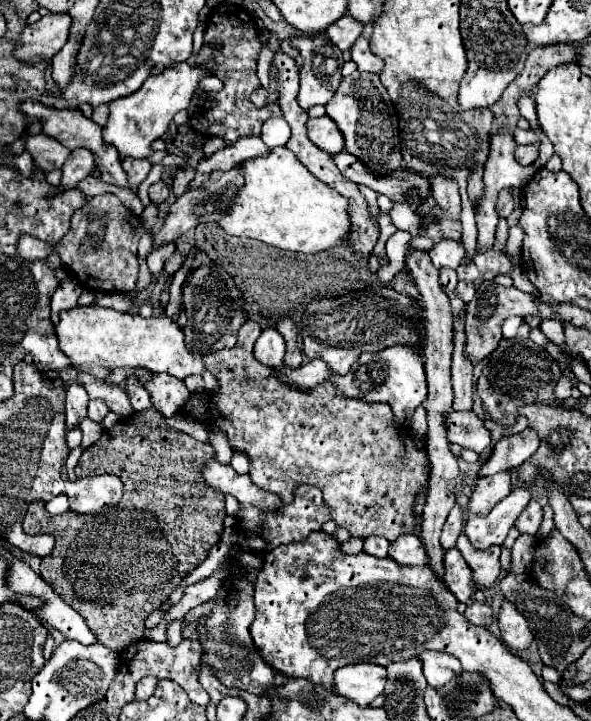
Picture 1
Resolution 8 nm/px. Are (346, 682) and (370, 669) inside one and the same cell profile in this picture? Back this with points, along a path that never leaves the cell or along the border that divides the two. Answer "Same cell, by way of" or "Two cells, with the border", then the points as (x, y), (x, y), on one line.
Same cell, by way of (359, 676)

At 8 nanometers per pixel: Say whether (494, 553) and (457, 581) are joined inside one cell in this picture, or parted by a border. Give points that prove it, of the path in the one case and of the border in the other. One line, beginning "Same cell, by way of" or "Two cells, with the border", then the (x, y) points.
Two cells, with the border (455, 547), (460, 551), (460, 554), (464, 557), (464, 560), (466, 560), (466, 562), (468, 563), (470, 570), (472, 570), (472, 582), (475, 591)

